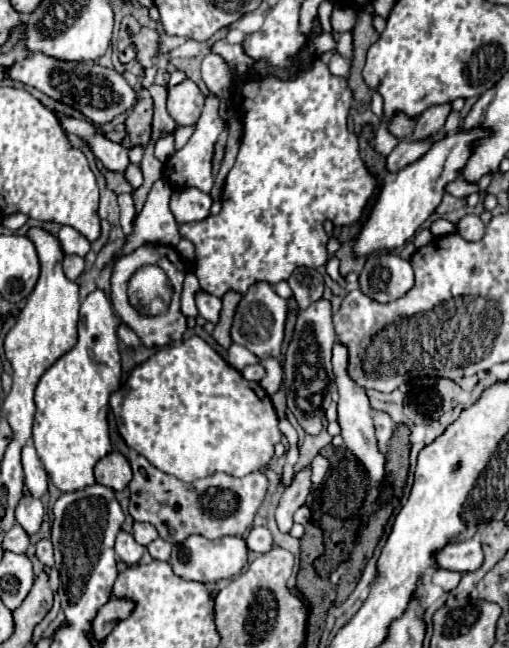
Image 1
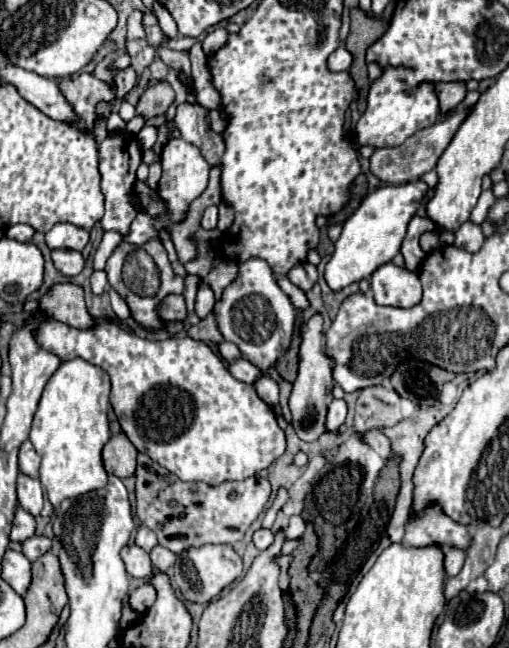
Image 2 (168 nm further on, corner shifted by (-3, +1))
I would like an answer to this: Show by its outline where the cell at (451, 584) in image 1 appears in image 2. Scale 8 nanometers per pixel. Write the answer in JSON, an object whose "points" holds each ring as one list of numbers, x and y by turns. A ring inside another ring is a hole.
{"points":[[446,547,446,549,444,549,444,555,446,555,446,561,444,561,446,575,448,575,448,577,454,577,454,575,458,575,458,573,460,573,460,567,464,565,466,551,462,551,462,549,456,549,456,547]]}

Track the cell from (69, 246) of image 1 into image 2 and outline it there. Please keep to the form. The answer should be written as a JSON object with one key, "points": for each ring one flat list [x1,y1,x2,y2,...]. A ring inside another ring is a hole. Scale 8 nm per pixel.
{"points":[[58,223,46,233,46,245,50,249,82,251,86,243,88,243,88,231,72,223]]}

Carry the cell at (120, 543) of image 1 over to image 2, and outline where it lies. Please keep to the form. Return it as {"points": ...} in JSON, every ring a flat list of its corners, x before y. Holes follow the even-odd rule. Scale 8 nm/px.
{"points":[[126,545,120,555,122,555,122,561,124,561,130,577,134,577,134,579,152,577,154,567,152,567,152,561,144,549,140,549,136,545]]}

